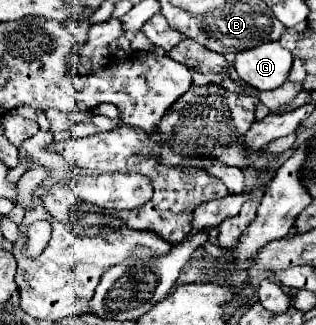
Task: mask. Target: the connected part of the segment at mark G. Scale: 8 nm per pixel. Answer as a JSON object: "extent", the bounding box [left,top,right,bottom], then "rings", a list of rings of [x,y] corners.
{"extent":[235,42,293,90],"rings":[[[267,42],[251,50],[239,52],[235,58],[237,74],[243,82],[257,90],[279,88],[291,70],[293,54],[279,42]]]}

